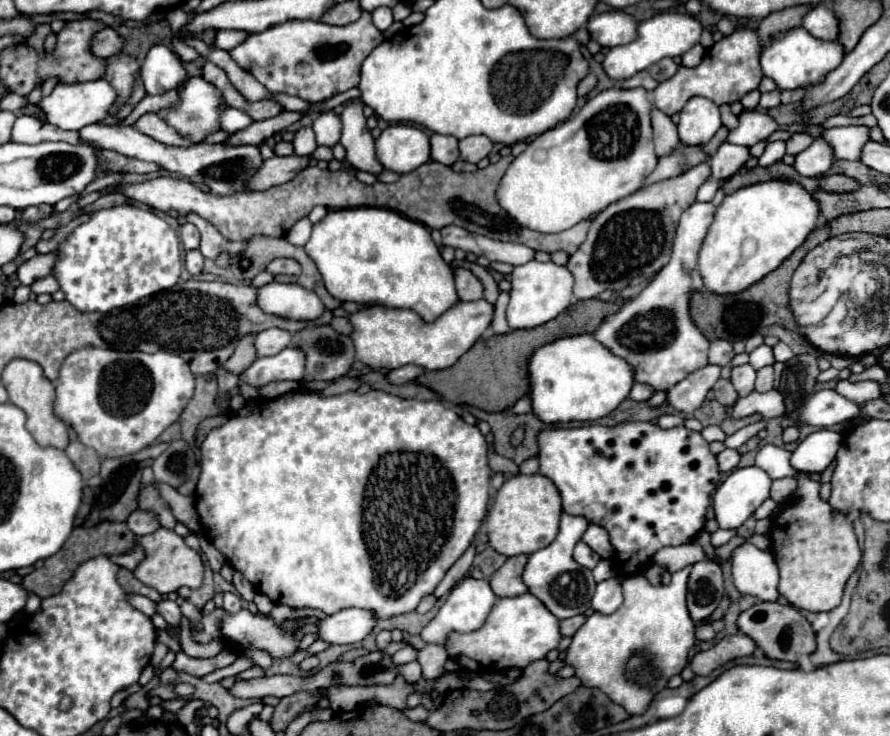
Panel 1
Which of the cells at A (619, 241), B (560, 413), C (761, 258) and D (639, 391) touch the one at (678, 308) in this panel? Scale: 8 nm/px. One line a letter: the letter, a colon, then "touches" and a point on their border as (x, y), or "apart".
A: touches (674, 239)
B: touches (616, 354)
C: touches (703, 238)
D: touches (646, 384)

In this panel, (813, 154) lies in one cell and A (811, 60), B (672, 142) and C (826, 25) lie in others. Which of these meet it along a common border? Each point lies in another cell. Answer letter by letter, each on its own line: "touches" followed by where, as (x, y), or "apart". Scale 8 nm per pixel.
A: apart
B: apart
C: apart

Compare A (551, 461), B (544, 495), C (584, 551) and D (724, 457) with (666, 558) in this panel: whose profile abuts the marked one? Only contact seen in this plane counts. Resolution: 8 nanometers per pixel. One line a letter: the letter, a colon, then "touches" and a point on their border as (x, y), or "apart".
A: touches (669, 545)
B: apart
C: apart
D: apart

